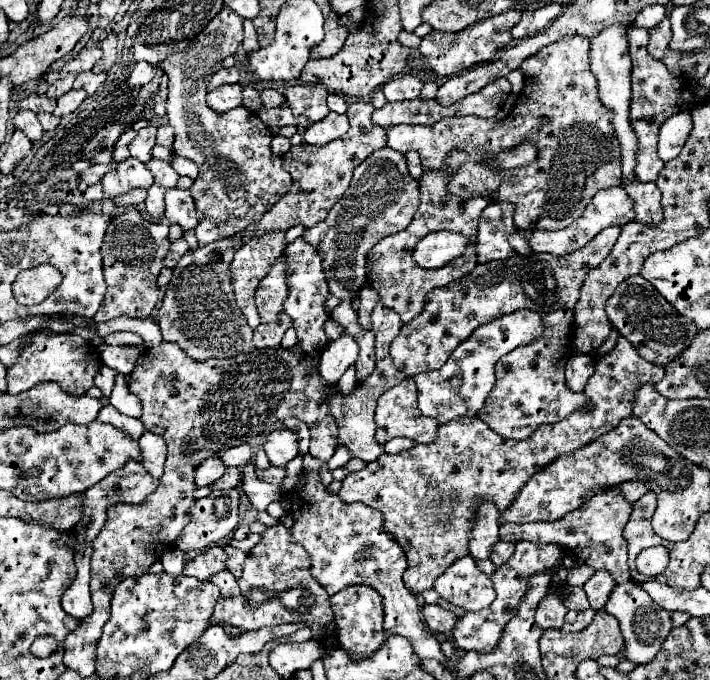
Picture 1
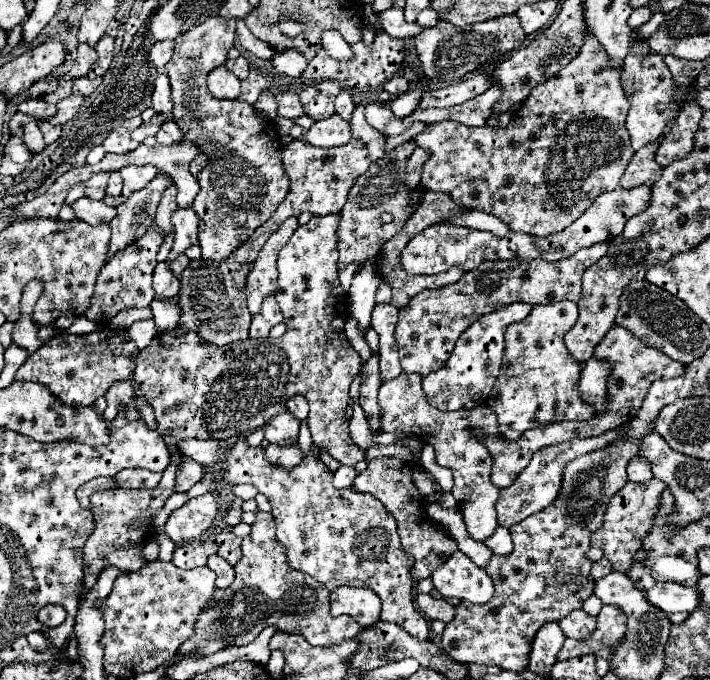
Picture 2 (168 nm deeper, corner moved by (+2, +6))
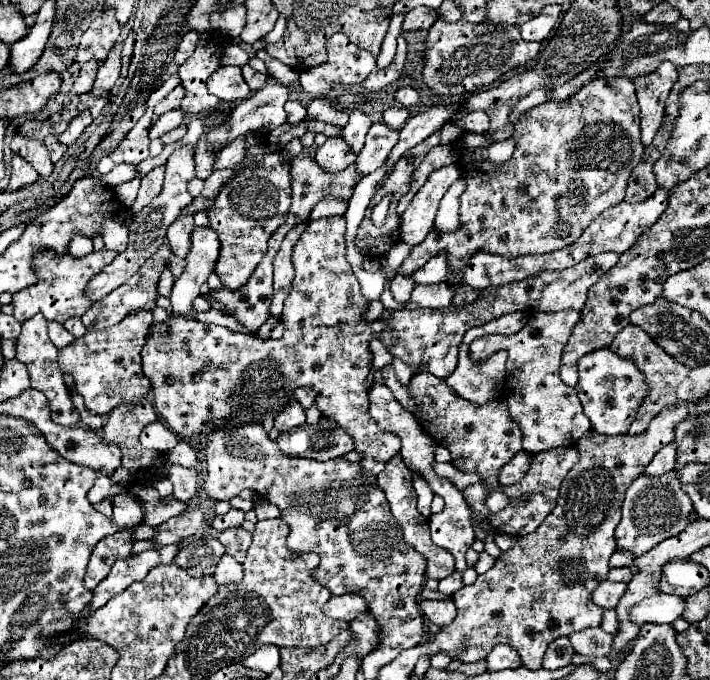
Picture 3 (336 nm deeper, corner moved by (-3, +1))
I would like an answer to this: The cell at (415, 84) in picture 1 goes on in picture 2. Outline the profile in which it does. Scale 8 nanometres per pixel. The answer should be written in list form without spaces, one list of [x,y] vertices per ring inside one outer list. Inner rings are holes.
[[[393,76],[391,80],[387,80],[385,82],[385,86],[383,86],[393,98],[395,96],[401,96],[401,94],[405,94],[407,90],[409,90],[409,84],[407,84],[407,80],[405,78],[401,78],[401,76]]]

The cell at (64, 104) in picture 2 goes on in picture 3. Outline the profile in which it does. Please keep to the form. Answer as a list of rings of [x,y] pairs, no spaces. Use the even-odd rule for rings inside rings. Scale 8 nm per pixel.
[[[80,111],[72,121],[70,121],[70,125],[68,125],[68,129],[58,137],[58,141],[60,143],[64,143],[64,145],[72,145],[78,137],[80,137],[80,133],[90,125],[90,121],[92,121],[92,115],[90,115],[90,111]]]

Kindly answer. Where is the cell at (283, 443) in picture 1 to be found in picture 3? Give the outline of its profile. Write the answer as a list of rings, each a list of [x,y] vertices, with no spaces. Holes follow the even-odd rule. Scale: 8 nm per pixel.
[[[292,401],[280,415],[276,415],[274,419],[274,427],[284,433],[284,431],[290,431],[294,427],[302,427],[306,423],[306,417],[304,417],[304,409],[300,407],[298,401]]]

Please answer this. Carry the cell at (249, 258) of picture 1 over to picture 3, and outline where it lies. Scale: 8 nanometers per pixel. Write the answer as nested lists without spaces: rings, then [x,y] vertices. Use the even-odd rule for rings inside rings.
[[[306,221],[292,227],[290,233],[284,237],[282,247],[278,249],[278,253],[274,257],[274,295],[272,295],[272,303],[270,303],[270,315],[274,315],[274,317],[280,317],[284,299],[290,293],[290,285],[292,285],[292,279],[294,279],[294,265],[292,265],[292,259],[290,259],[292,247],[300,239],[300,235],[306,227],[308,227]]]

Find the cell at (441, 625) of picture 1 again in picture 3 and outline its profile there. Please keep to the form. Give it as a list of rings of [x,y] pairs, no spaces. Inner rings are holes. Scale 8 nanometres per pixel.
[[[452,599],[446,601],[420,601],[422,613],[436,625],[444,627],[456,619],[456,607]]]

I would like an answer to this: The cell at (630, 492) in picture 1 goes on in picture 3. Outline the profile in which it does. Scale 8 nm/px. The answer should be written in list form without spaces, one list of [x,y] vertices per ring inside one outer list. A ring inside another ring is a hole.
[[[666,445],[644,467],[644,473],[642,475],[646,475],[646,477],[658,477],[658,475],[664,475],[664,473],[672,471],[674,465],[676,465],[676,449],[672,445]]]

